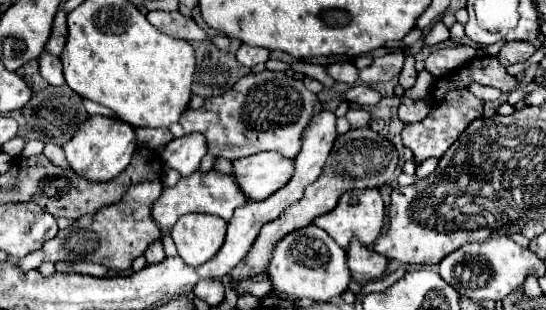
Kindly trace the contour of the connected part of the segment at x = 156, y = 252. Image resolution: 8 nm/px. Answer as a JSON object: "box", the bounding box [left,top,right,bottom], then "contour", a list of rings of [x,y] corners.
{"box":[144,239,166,265],"contour":[[[158,239],[158,241],[154,241],[154,243],[152,243],[152,245],[150,245],[150,247],[144,251],[144,257],[146,257],[146,263],[148,263],[148,265],[162,261],[162,259],[166,257],[162,241],[160,241],[160,239]]]}

